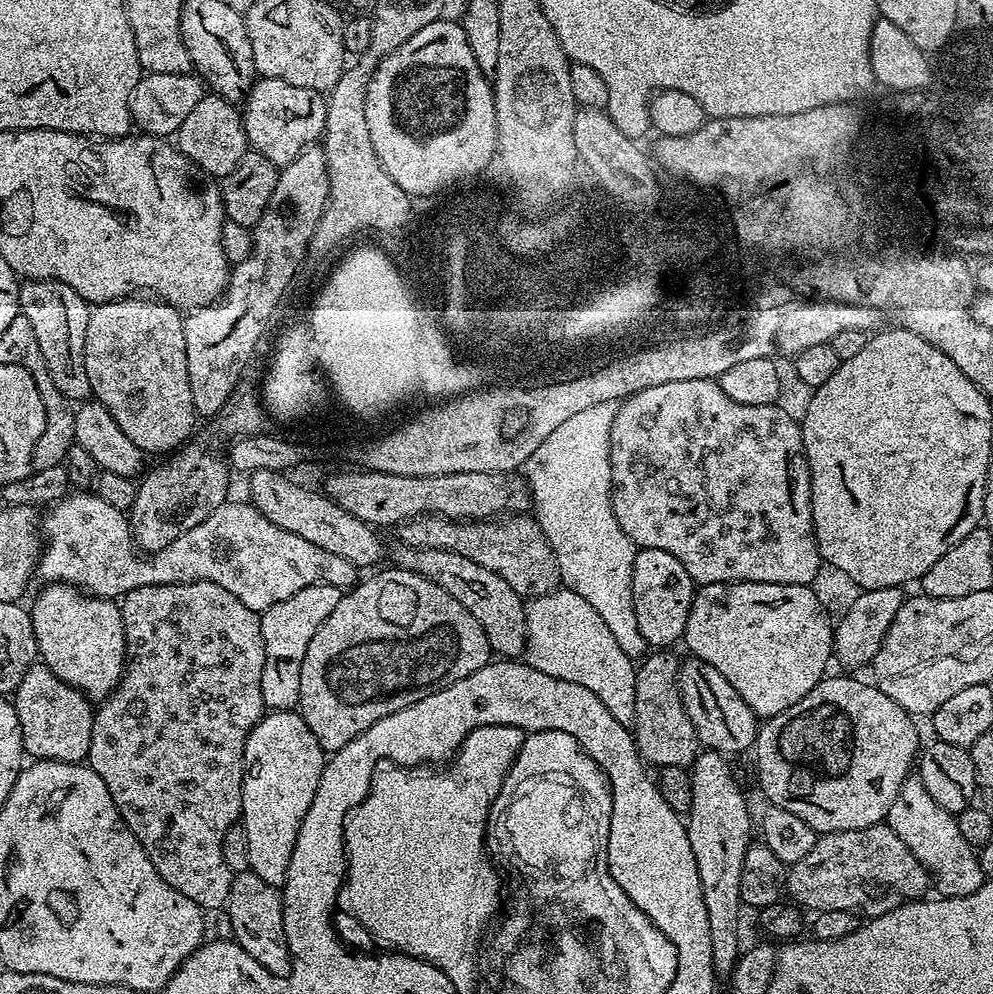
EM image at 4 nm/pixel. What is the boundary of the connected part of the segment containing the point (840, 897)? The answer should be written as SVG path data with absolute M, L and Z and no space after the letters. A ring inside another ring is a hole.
M881 822L862 830L817 835L813 849L788 868L786 892L801 909L812 908L813 913L846 910L871 918L921 899L927 888L930 877L922 862Z

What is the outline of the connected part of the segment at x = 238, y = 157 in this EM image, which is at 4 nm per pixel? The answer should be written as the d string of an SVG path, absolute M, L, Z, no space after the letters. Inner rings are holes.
M205 94L190 110L182 126L176 131L174 143L192 164L213 178L223 178L242 162L244 155L250 151L250 145L244 129L244 118L241 109L233 101L223 100L215 94Z

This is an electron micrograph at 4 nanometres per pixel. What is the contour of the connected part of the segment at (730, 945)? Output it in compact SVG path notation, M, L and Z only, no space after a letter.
M701 751L692 763L692 801L686 814L686 827L690 838L690 850L694 850L694 862L698 862L698 878L702 882L702 902L706 902L706 918L710 926L710 954L714 970L718 974L731 973L742 955L740 948L740 911L742 905L742 862L746 850L753 843L752 816L748 813L748 800L728 765L729 757L723 752Z

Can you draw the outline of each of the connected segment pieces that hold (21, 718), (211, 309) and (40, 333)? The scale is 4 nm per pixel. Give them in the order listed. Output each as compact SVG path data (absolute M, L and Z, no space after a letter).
M37 662L26 670L14 693L14 703L24 750L32 760L57 760L71 764L87 761L94 726L94 706L77 688L62 682L43 663Z
M313 146L311 148L304 148L302 154L298 154L298 158L294 158L294 162L283 165L279 169L276 185L274 186L274 194L270 194L270 202L266 202L266 210L262 210L262 218L258 218L251 231L252 249L249 256L244 262L238 262L228 273L228 286L224 289L223 296L216 301L215 304L208 304L205 308L191 309L183 317L185 328L185 342L186 342L186 367L189 374L190 391L193 399L193 404L196 407L197 413L201 417L207 418L215 417L226 406L226 402L232 396L232 392L236 389L236 385L240 383L242 377L245 375L244 367L248 364L248 359L256 352L256 347L260 344L260 339L264 336L264 331L268 328L268 323L272 320L272 315L276 312L276 307L284 300L284 295L288 292L288 287L292 284L292 279L296 276L296 271L300 268L300 263L305 263L308 255L308 247L310 246L310 238L314 234L314 230L318 226L318 222L322 218L322 214L328 209L328 191L330 190L330 182L328 181L328 171L326 170L326 154L323 147Z
M24 280L20 286L19 315L34 326L34 338L38 338L38 350L42 350L42 358L46 362L46 370L50 370L50 378L54 378L54 386L69 402L84 402L93 395L90 381L86 376L85 349L86 328L90 305L71 288L57 280Z

